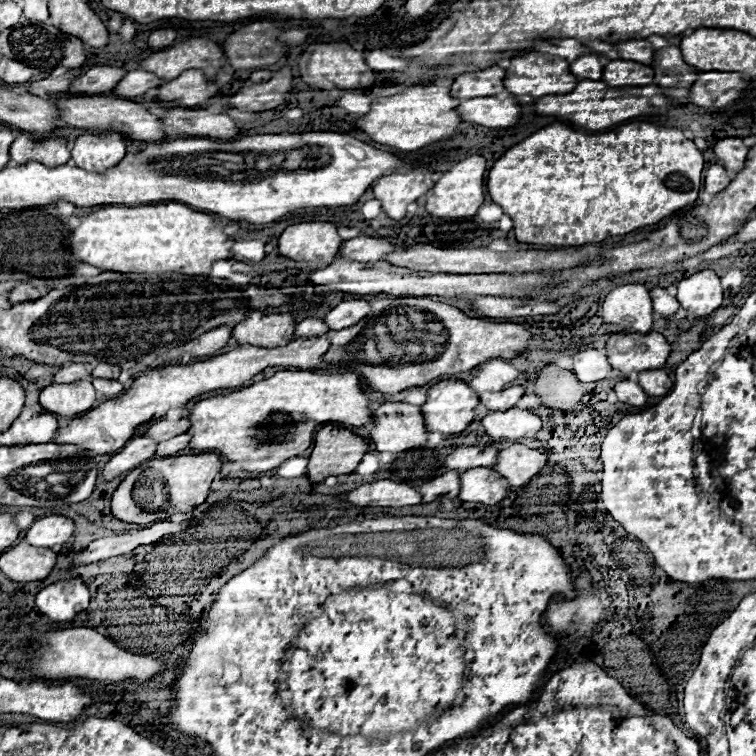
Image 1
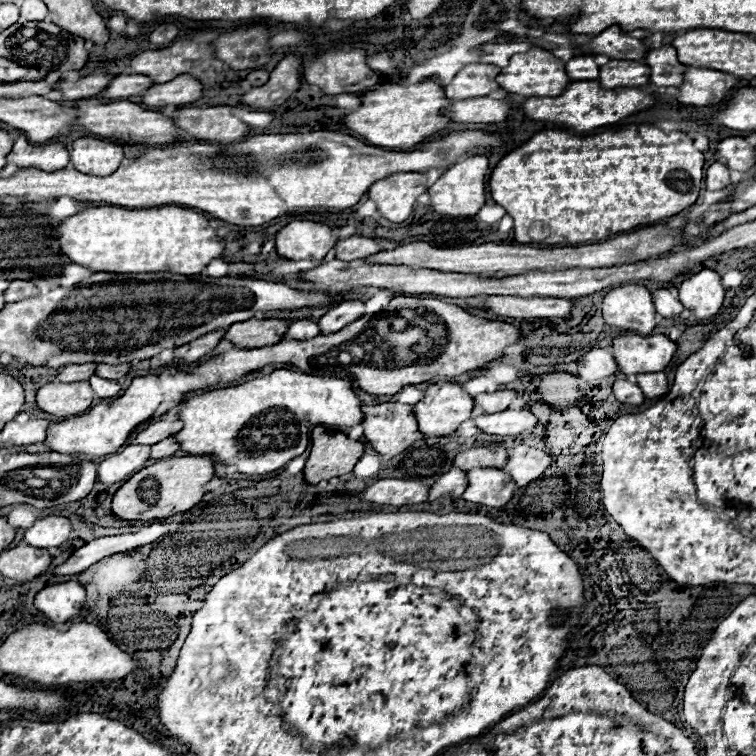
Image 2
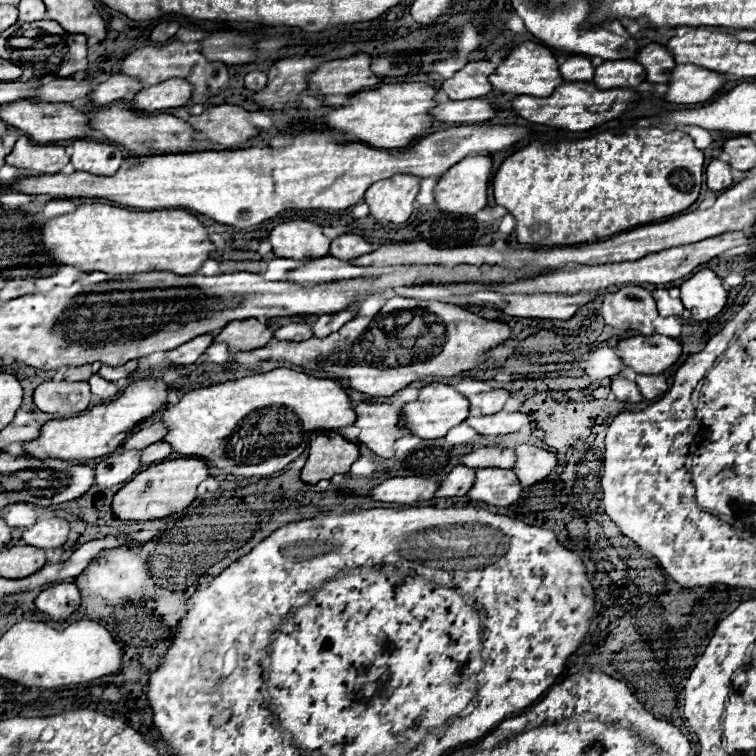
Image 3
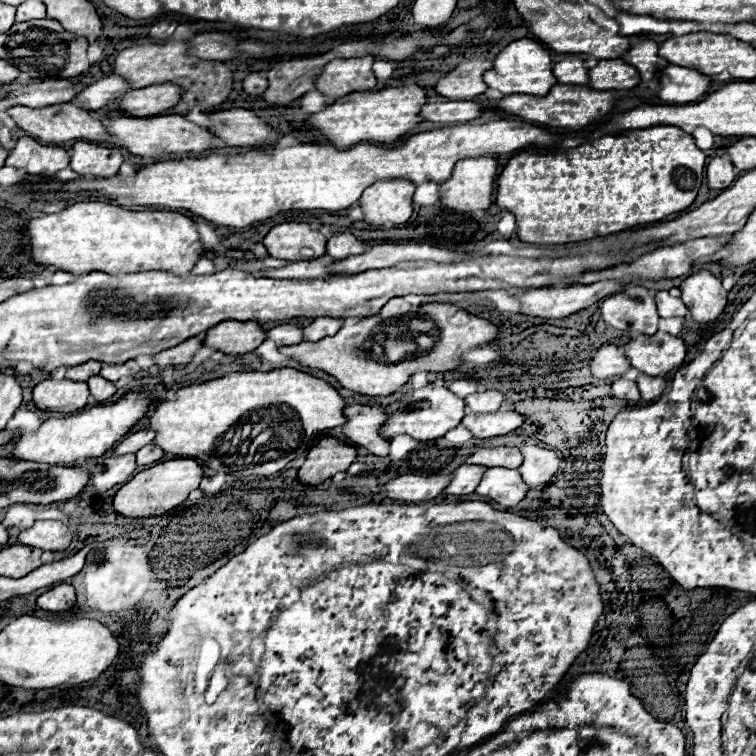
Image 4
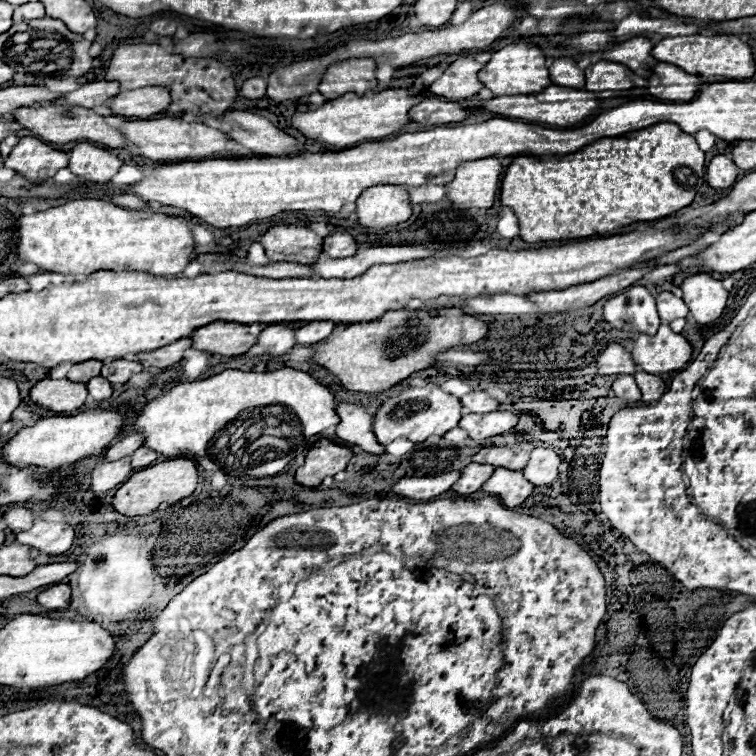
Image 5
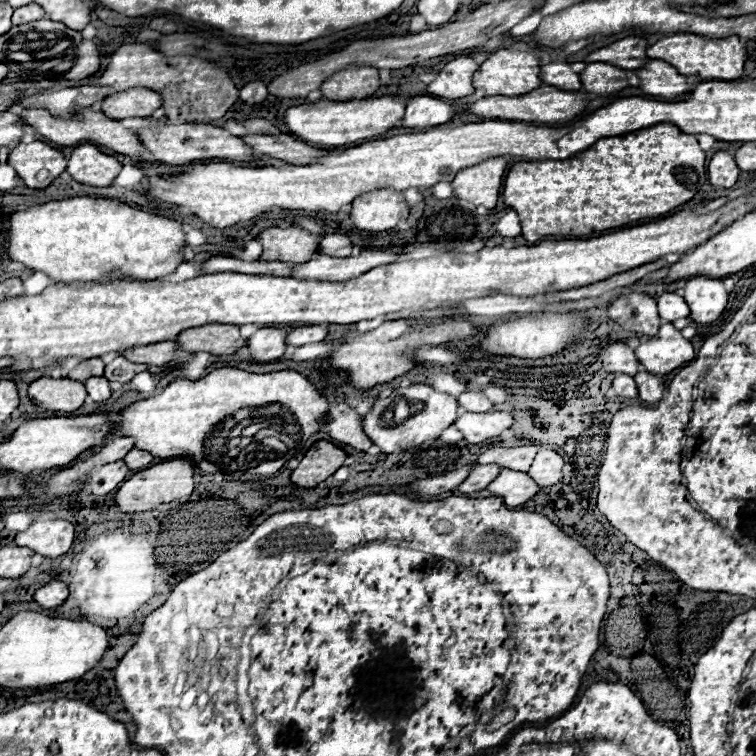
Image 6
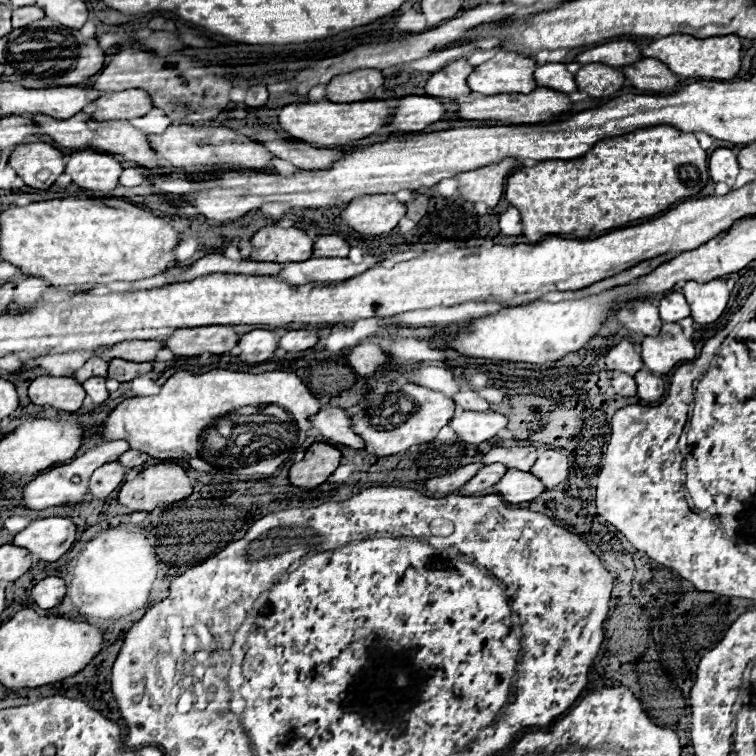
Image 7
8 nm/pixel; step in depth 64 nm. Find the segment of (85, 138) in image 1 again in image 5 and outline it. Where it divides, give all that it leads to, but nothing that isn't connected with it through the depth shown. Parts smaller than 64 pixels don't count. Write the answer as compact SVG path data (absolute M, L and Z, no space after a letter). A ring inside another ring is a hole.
M80 142L72 150L68 168L72 174L76 174L78 178L82 178L86 182L106 184L106 182L110 182L112 176L118 174L122 164L124 162L118 160L118 156L110 154L108 150L96 148L90 142Z

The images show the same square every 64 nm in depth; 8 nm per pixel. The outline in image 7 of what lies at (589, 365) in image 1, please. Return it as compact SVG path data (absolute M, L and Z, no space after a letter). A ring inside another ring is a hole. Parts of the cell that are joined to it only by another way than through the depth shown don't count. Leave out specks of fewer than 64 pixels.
M620 342L606 354L606 370L618 370L634 376L642 368L644 362L632 342Z

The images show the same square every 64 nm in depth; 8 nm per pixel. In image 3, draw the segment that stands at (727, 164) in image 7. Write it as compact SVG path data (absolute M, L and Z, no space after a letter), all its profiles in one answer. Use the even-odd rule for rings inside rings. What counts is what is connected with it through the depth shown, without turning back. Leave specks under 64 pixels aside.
M712 160L706 168L706 184L710 190L724 190L732 186L732 168L724 160Z

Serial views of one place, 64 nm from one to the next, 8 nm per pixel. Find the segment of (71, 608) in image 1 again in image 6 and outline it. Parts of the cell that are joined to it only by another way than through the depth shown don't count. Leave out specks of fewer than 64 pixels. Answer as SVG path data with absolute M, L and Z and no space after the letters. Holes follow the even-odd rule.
M50 580L50 582L46 582L42 588L38 588L34 592L34 600L42 608L62 606L66 598L68 598L68 586L64 582L60 582L60 580Z

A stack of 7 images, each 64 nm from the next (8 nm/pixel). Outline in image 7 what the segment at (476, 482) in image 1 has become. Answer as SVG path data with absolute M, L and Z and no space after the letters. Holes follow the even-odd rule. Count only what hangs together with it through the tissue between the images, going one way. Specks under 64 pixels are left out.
M508 470L494 488L510 504L530 502L546 490L544 484L534 474L522 470Z

